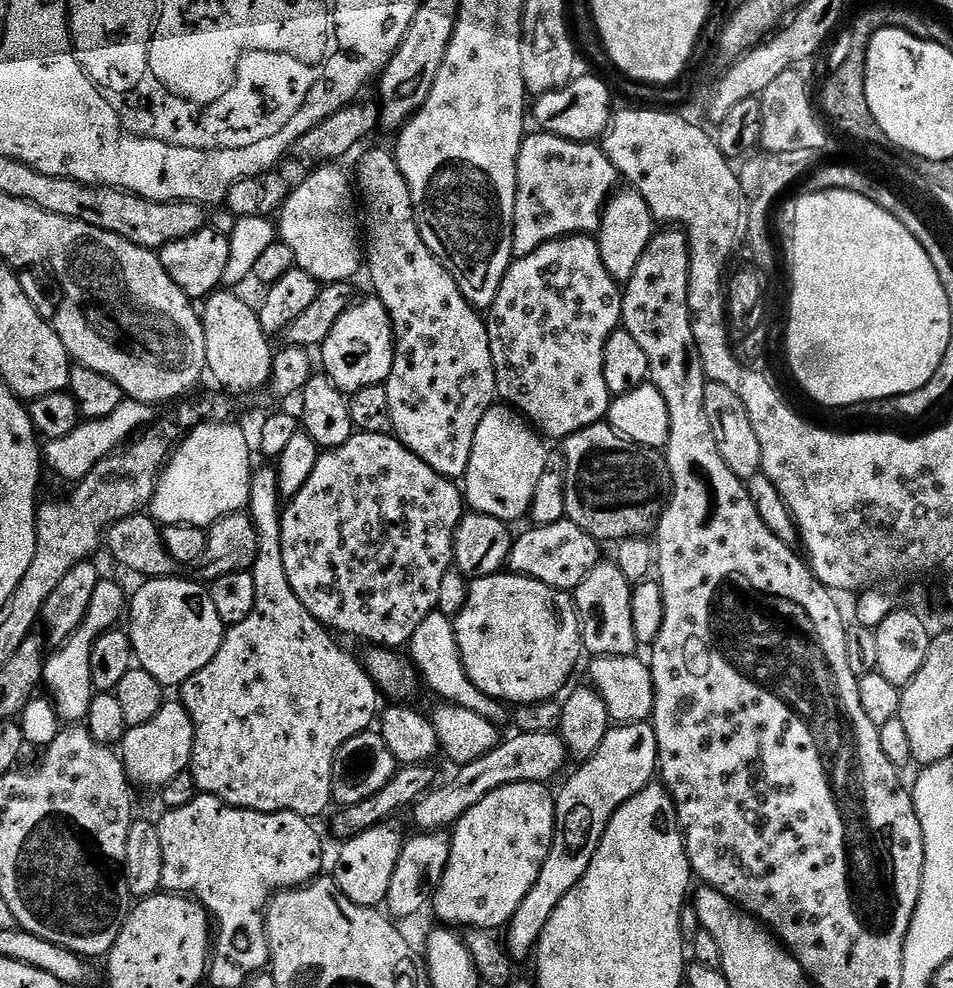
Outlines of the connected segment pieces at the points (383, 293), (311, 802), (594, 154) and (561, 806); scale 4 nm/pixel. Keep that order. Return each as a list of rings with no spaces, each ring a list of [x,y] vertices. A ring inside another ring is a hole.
[[[374,148],[360,160],[356,172],[362,200],[362,236],[364,256],[372,265],[368,276],[372,279],[375,299],[386,306],[392,323],[392,338],[396,345],[392,375],[383,383],[390,398],[392,427],[397,440],[405,444],[430,470],[453,482],[463,481],[470,465],[471,447],[479,423],[487,411],[497,403],[496,375],[490,354],[490,338],[485,317],[472,307],[456,280],[422,242],[418,218],[409,194],[409,186],[397,166],[395,155],[388,149]]]
[[[257,467],[252,473],[252,485],[250,486],[250,498],[248,499],[247,515],[252,517],[252,524],[256,527],[256,541],[258,542],[258,554],[256,561],[251,566],[251,574],[254,578],[254,610],[250,610],[250,618],[231,625],[225,631],[224,641],[218,650],[218,654],[204,667],[198,670],[190,679],[181,684],[178,689],[179,703],[190,714],[192,725],[196,731],[196,741],[192,743],[192,763],[190,771],[197,789],[205,796],[217,796],[224,803],[233,808],[251,808],[254,812],[293,812],[305,818],[320,816],[332,804],[332,767],[336,751],[350,738],[354,738],[360,732],[369,731],[373,727],[378,716],[376,708],[376,696],[378,689],[376,683],[368,677],[363,663],[356,660],[348,652],[343,652],[335,644],[333,633],[324,625],[320,624],[302,606],[298,594],[294,594],[294,586],[290,586],[290,578],[286,578],[286,566],[282,562],[282,497],[279,490],[279,478],[277,469]]]
[[[539,130],[533,133],[533,136],[532,133],[525,135],[516,159],[516,201],[512,219],[512,254],[516,258],[534,254],[538,246],[571,232],[595,233],[604,205],[618,181],[616,167],[608,161],[603,147]]]
[[[651,723],[616,724],[609,727],[598,750],[579,765],[580,769],[564,784],[564,789],[555,793],[556,831],[552,844],[540,868],[534,886],[522,898],[516,913],[506,925],[508,947],[506,952],[513,961],[524,960],[533,955],[540,943],[546,922],[556,907],[578,886],[594,858],[596,848],[608,829],[608,819],[634,794],[653,783],[658,772],[656,762],[656,735]]]

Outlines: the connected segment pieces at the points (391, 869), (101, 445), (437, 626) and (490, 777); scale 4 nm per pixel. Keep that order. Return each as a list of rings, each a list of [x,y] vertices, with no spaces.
[[[391,823],[376,824],[370,830],[347,837],[336,856],[336,869],[330,872],[331,879],[336,881],[336,891],[350,902],[363,908],[379,909],[388,899],[390,878],[394,878],[402,835]]]
[[[126,398],[107,416],[101,416],[98,420],[85,419],[76,425],[73,432],[66,434],[66,438],[47,441],[42,448],[43,459],[47,467],[49,464],[62,479],[79,482],[86,474],[90,474],[90,470],[99,460],[111,456],[133,433],[143,429],[153,419],[152,412],[153,409],[149,405]]]
[[[437,610],[427,615],[411,636],[408,643],[408,656],[416,668],[419,677],[436,696],[441,696],[441,701],[455,704],[457,708],[474,710],[474,714],[482,714],[482,718],[493,722],[500,722],[504,712],[499,703],[493,700],[482,690],[478,690],[470,682],[470,678],[464,672],[464,666],[460,662],[460,651],[456,645],[456,629],[453,621],[448,620]]]
[[[524,732],[515,733],[513,737],[503,739],[490,754],[483,755],[457,769],[458,774],[444,786],[431,789],[414,807],[414,820],[417,829],[421,831],[439,831],[447,829],[464,816],[466,810],[476,805],[482,798],[493,792],[495,789],[504,785],[517,784],[526,781],[528,783],[549,783],[549,779],[554,777],[568,762],[567,749],[564,747],[564,741],[560,739],[557,733],[551,732]]]

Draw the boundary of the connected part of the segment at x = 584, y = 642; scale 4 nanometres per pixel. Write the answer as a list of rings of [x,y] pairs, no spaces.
[[[601,562],[591,568],[584,581],[574,590],[576,617],[580,619],[580,642],[585,653],[592,652],[598,656],[631,656],[637,651],[636,635],[634,634],[634,620],[632,618],[632,590],[633,585],[618,570],[615,562]]]

